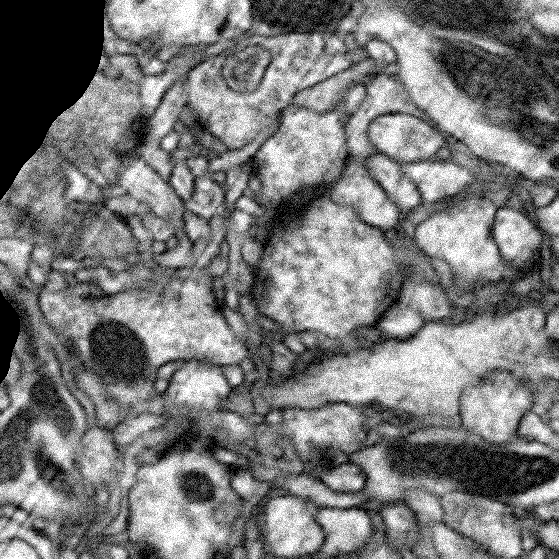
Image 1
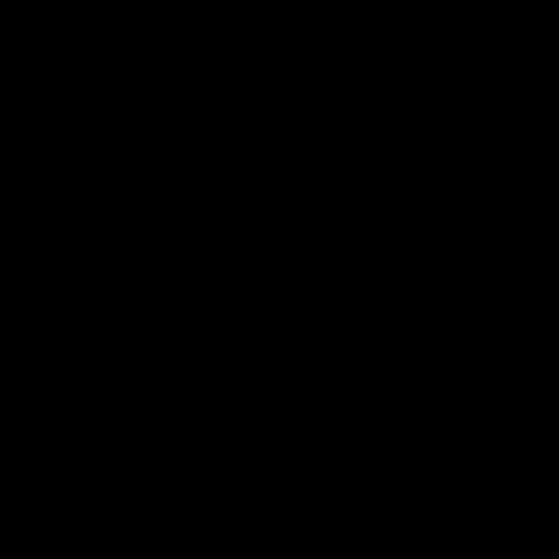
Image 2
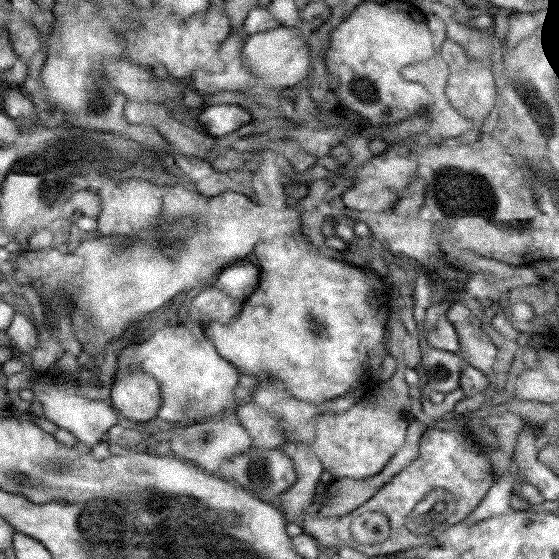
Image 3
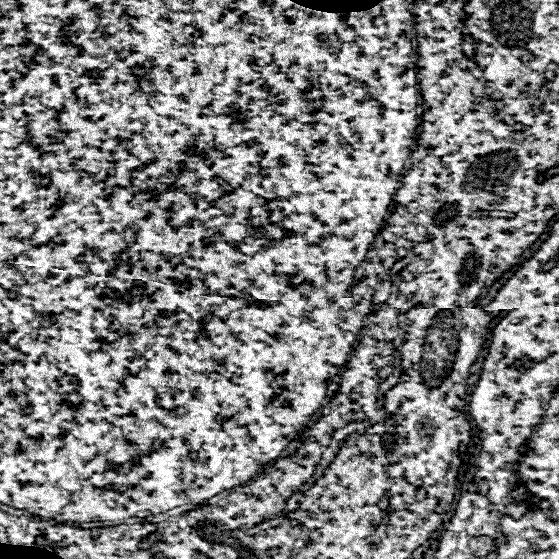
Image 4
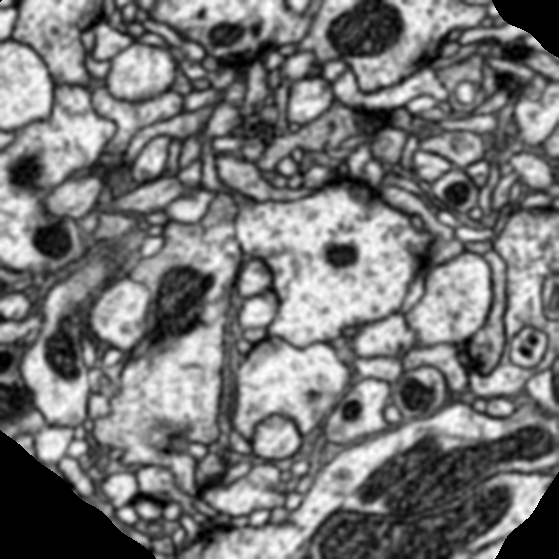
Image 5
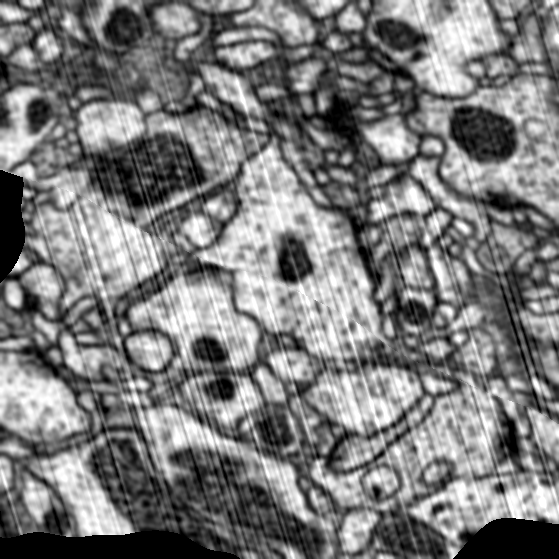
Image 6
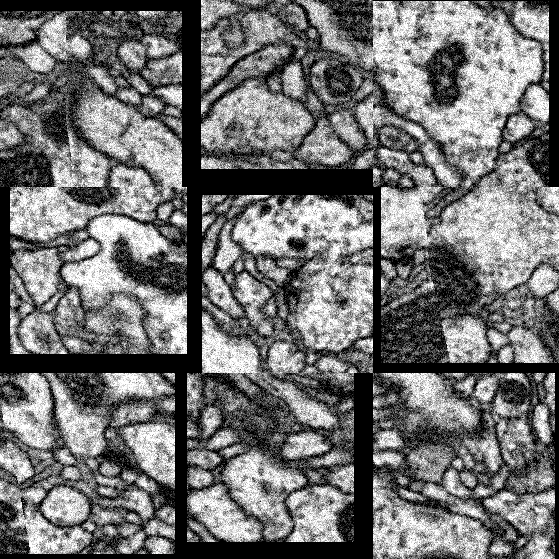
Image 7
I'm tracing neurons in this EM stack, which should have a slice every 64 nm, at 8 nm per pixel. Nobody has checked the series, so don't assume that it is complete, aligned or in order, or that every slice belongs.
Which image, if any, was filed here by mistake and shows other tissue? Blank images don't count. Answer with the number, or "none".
4

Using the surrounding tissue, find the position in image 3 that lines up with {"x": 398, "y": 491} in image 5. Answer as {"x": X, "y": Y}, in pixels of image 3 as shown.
{"x": 177, "y": 526}

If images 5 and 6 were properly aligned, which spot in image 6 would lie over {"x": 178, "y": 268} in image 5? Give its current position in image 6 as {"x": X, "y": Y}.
{"x": 180, "y": 145}

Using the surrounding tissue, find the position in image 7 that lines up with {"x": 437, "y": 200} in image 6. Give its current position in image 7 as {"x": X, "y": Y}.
{"x": 492, "y": 504}

